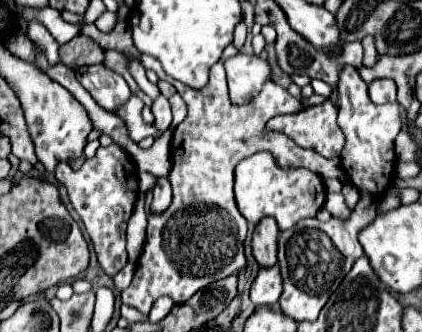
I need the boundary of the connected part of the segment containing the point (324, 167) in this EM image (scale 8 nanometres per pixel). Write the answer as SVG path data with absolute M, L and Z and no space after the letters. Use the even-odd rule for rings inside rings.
M142 55L140 61L144 63L146 69L156 71L156 75L160 79L168 79L176 87L176 91L180 93L180 97L184 99L184 103L188 107L186 119L174 129L174 135L172 135L172 171L170 171L172 205L164 213L148 213L146 245L144 245L144 251L136 265L130 287L122 291L122 303L132 305L140 313L148 315L152 303L162 295L168 295L176 305L180 305L186 299L190 299L196 291L200 291L202 287L206 287L214 281L220 281L224 277L230 277L232 273L238 273L240 269L244 269L244 265L246 265L246 255L244 255L246 219L240 215L236 201L234 201L234 191L232 191L234 167L238 165L238 161L242 161L248 155L254 155L256 151L270 151L274 155L276 163L286 169L303 167L315 172L320 177L340 177L340 175L344 175L344 171L342 171L340 159L329 160L312 149L302 149L282 133L270 133L270 131L266 133L264 125L270 117L282 115L282 113L296 113L302 109L302 103L296 97L292 97L284 87L280 87L276 81L272 81L272 79L266 81L264 89L248 105L232 105L222 61L218 61L210 69L210 81L202 89L192 89L192 87L168 77L162 71L160 63L150 55Z

